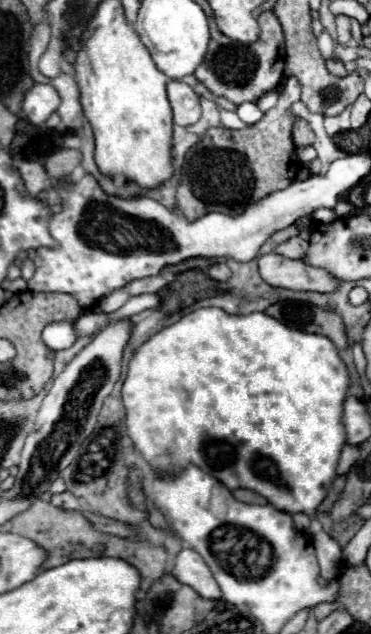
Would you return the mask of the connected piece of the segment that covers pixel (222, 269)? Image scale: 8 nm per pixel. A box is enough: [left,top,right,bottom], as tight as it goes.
[208,264,232,282]

